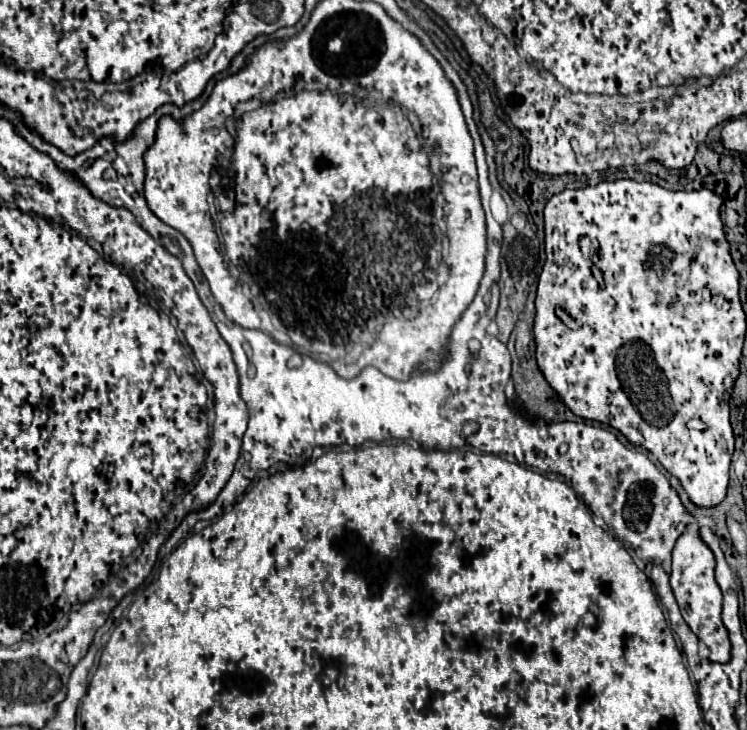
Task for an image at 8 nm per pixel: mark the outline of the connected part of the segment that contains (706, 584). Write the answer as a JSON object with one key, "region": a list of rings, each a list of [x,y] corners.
{"region":[[[691,523],[683,537],[677,539],[673,549],[673,571],[671,571],[671,587],[675,593],[675,599],[681,607],[681,615],[685,623],[691,627],[691,631],[709,647],[709,661],[713,663],[727,663],[731,659],[731,641],[729,633],[721,621],[721,589],[715,581],[715,557],[711,549],[699,541],[697,523]]]}

